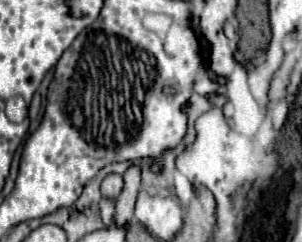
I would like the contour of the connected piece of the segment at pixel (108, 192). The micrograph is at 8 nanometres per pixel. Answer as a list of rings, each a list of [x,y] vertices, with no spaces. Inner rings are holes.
[[[108,174],[104,180],[102,180],[102,196],[108,196],[108,198],[116,198],[120,192],[122,192],[122,176],[120,174]]]

